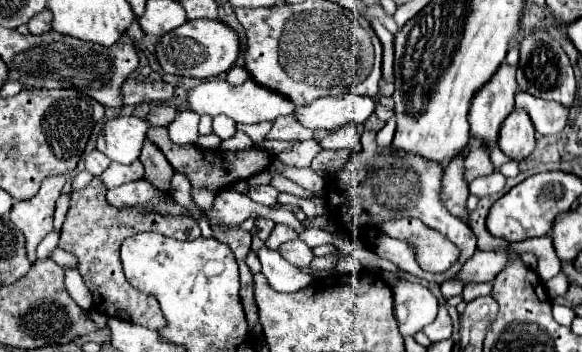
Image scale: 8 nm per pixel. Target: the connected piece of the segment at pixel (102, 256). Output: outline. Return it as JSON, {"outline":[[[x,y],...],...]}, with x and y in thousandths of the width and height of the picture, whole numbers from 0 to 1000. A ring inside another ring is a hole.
{"outline":[[[163,500],[144,540],[124,545],[120,597],[110,625],[100,699],[134,733],[134,767],[162,841],[162,881],[192,903],[223,909],[258,938],[271,938],[285,920],[275,869],[265,841],[234,824],[216,795],[206,744],[206,693],[213,676],[237,659],[271,659],[302,682],[333,682],[344,676],[344,642],[330,619],[285,619],[275,608],[244,608],[244,597],[199,597],[186,580],[182,548],[184,537],[175,528],[170,500]]]}

